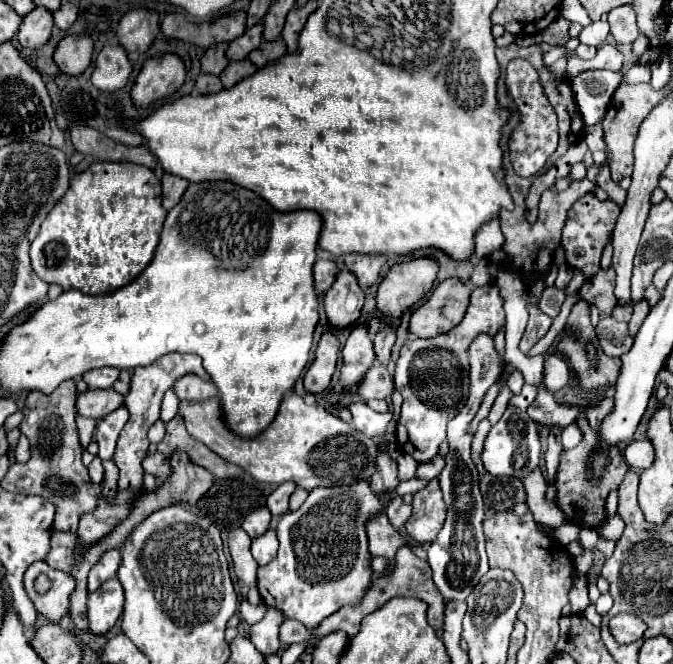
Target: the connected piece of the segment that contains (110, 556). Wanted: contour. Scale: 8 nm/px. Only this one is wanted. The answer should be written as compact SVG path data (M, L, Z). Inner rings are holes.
M116 547L116 549L104 551L102 557L98 559L98 563L88 573L88 593L96 591L104 581L116 577L118 565L120 565L120 549Z

